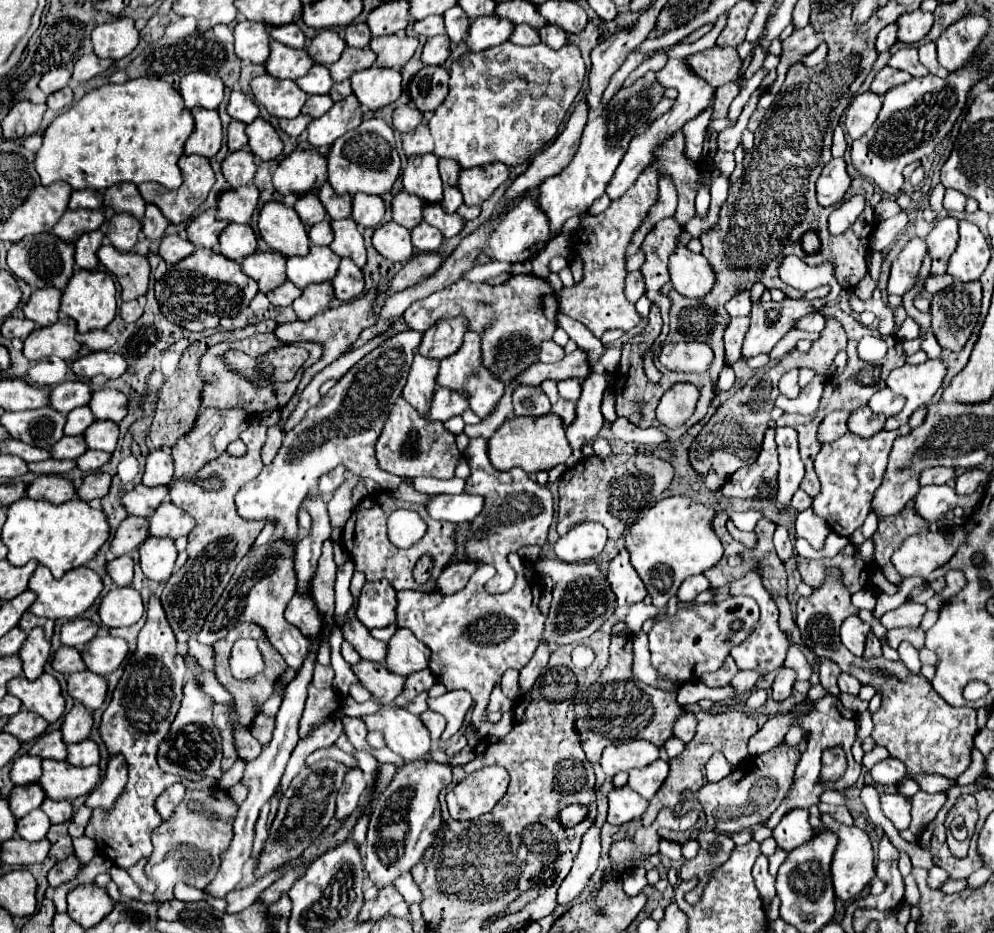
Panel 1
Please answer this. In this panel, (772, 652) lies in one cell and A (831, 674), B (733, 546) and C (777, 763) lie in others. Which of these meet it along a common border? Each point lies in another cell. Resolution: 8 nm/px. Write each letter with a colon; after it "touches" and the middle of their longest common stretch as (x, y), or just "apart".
A: apart
B: touches (769, 594)
C: apart

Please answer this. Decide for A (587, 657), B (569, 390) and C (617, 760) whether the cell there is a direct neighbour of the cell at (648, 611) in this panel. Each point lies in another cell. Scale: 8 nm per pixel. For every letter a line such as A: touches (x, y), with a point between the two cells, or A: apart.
A: apart
B: apart
C: apart

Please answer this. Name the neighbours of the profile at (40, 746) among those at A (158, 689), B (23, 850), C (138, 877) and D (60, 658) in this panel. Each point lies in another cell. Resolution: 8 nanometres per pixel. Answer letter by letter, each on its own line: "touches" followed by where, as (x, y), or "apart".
A: apart
B: apart
C: apart
D: apart

